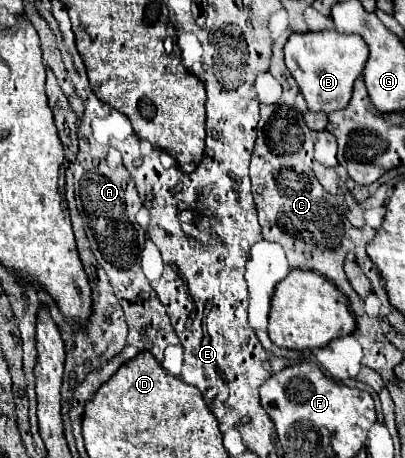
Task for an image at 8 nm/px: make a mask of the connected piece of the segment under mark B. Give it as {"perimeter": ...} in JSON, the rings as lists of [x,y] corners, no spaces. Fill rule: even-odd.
{"perimeter":[[[336,29],[328,31],[306,31],[292,33],[286,43],[286,67],[296,79],[310,111],[332,113],[344,109],[352,97],[352,83],[360,77],[368,49],[362,37],[338,33]]]}

